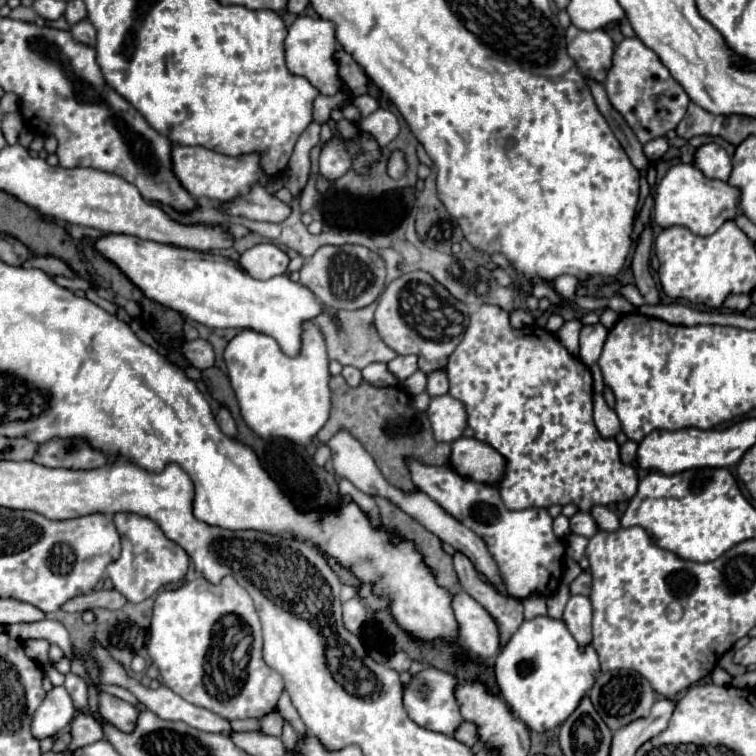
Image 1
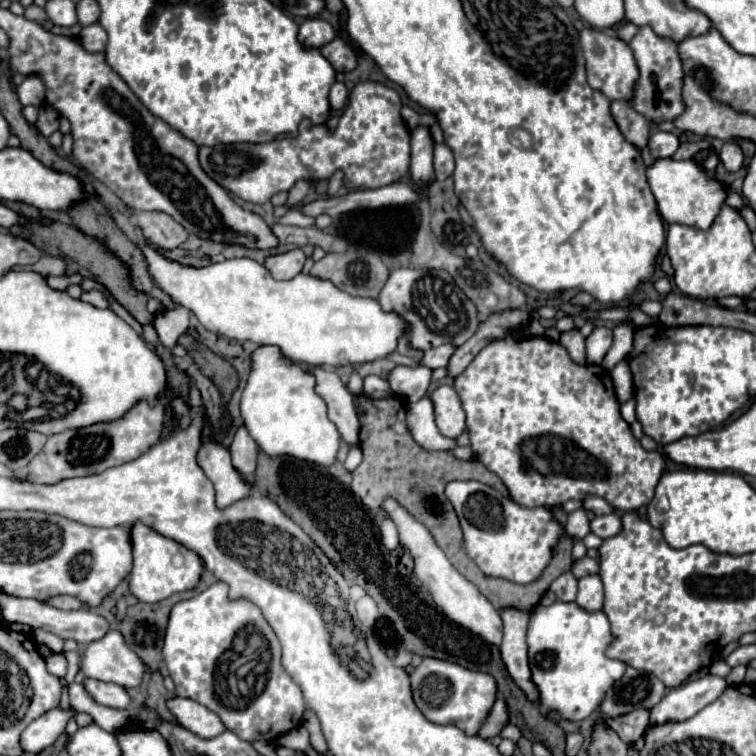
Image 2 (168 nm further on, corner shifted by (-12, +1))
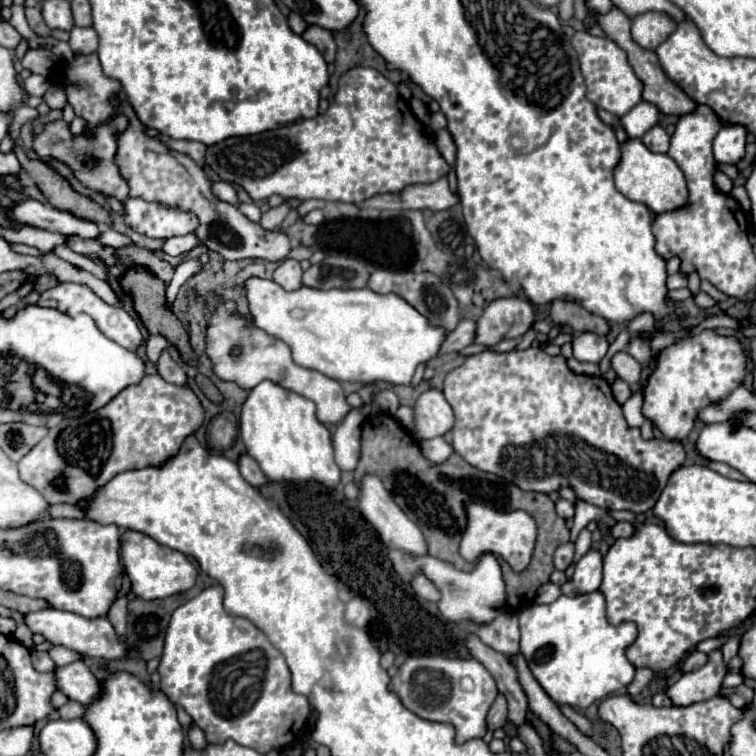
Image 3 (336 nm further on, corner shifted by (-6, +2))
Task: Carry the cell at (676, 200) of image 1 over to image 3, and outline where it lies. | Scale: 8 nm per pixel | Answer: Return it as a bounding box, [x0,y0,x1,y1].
[614,139,688,213]

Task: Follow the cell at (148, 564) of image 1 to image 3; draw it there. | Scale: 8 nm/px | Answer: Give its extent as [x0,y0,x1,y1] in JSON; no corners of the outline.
[122,531,196,599]

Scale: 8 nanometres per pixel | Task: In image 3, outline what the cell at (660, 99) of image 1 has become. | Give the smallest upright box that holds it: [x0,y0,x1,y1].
[632,13,676,51]

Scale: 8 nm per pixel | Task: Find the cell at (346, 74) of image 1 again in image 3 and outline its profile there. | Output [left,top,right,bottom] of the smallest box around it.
[302,25,338,63]

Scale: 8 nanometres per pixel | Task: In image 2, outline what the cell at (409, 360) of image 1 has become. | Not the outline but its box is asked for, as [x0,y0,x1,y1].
[420,344,456,368]

